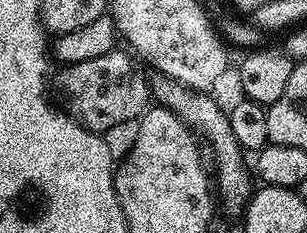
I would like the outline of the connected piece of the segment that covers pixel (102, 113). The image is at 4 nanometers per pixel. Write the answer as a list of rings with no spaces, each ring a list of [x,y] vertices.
[[[113,50],[87,62],[69,63],[60,72],[60,92],[68,103],[67,111],[91,132],[108,134],[119,124],[139,121],[153,99],[149,77],[144,77],[145,69],[127,51],[120,51]]]

